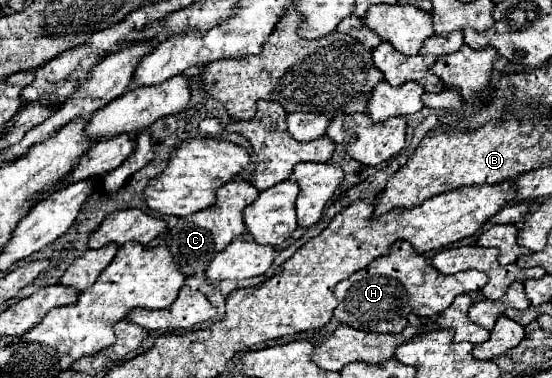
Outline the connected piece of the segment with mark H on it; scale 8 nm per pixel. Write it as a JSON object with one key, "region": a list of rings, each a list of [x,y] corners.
{"region":[[[399,240],[399,242],[393,244],[393,250],[387,256],[377,258],[373,264],[369,264],[367,268],[351,274],[347,280],[341,280],[335,286],[335,298],[339,302],[337,308],[335,308],[335,318],[341,324],[353,326],[355,330],[377,332],[377,334],[397,334],[397,332],[401,332],[407,326],[407,316],[409,314],[417,314],[417,316],[441,314],[443,310],[447,310],[447,306],[451,306],[455,296],[483,290],[487,280],[489,280],[487,274],[485,272],[477,272],[477,270],[465,270],[465,272],[457,272],[453,276],[445,276],[439,270],[435,270],[425,260],[425,256],[417,254],[409,242]]]}

